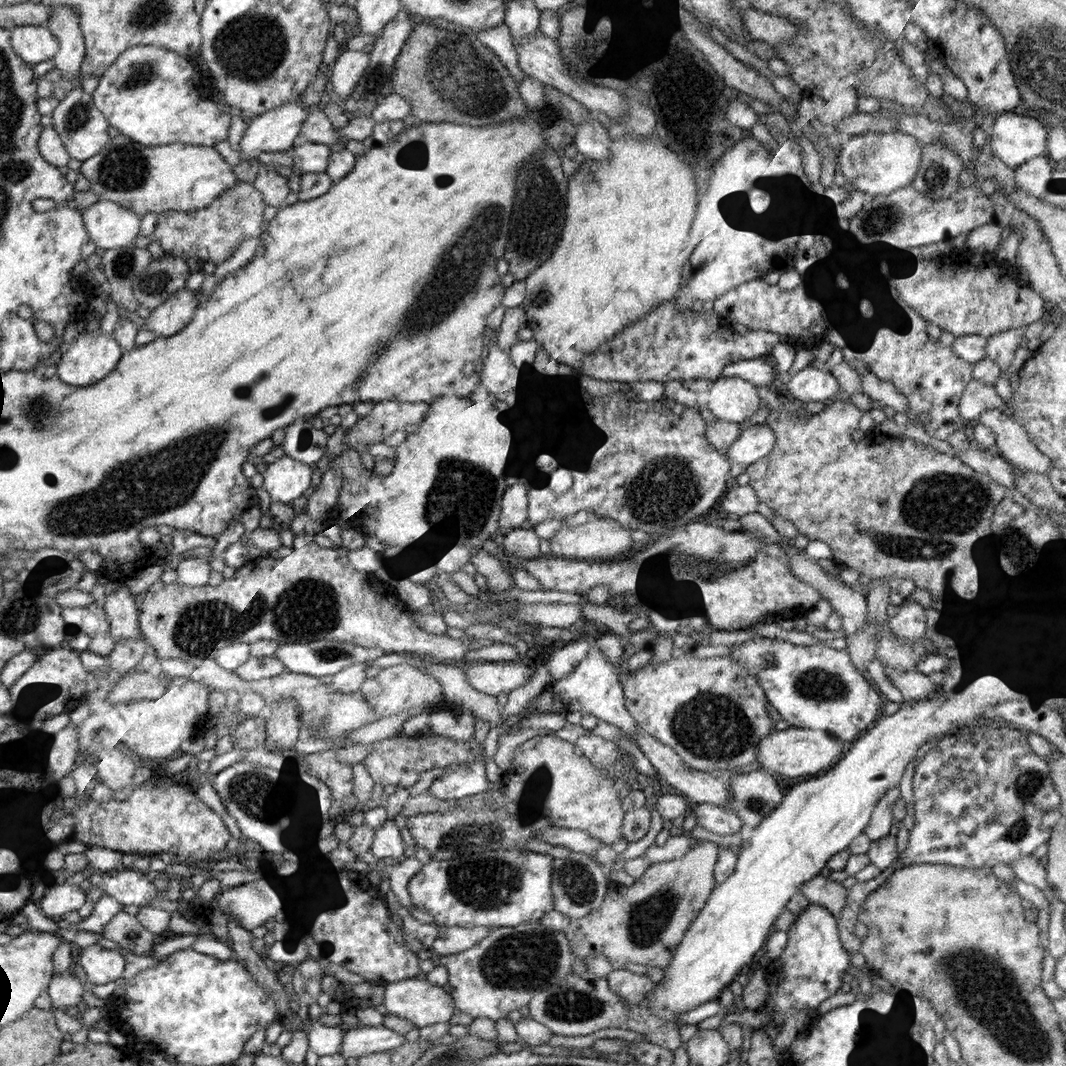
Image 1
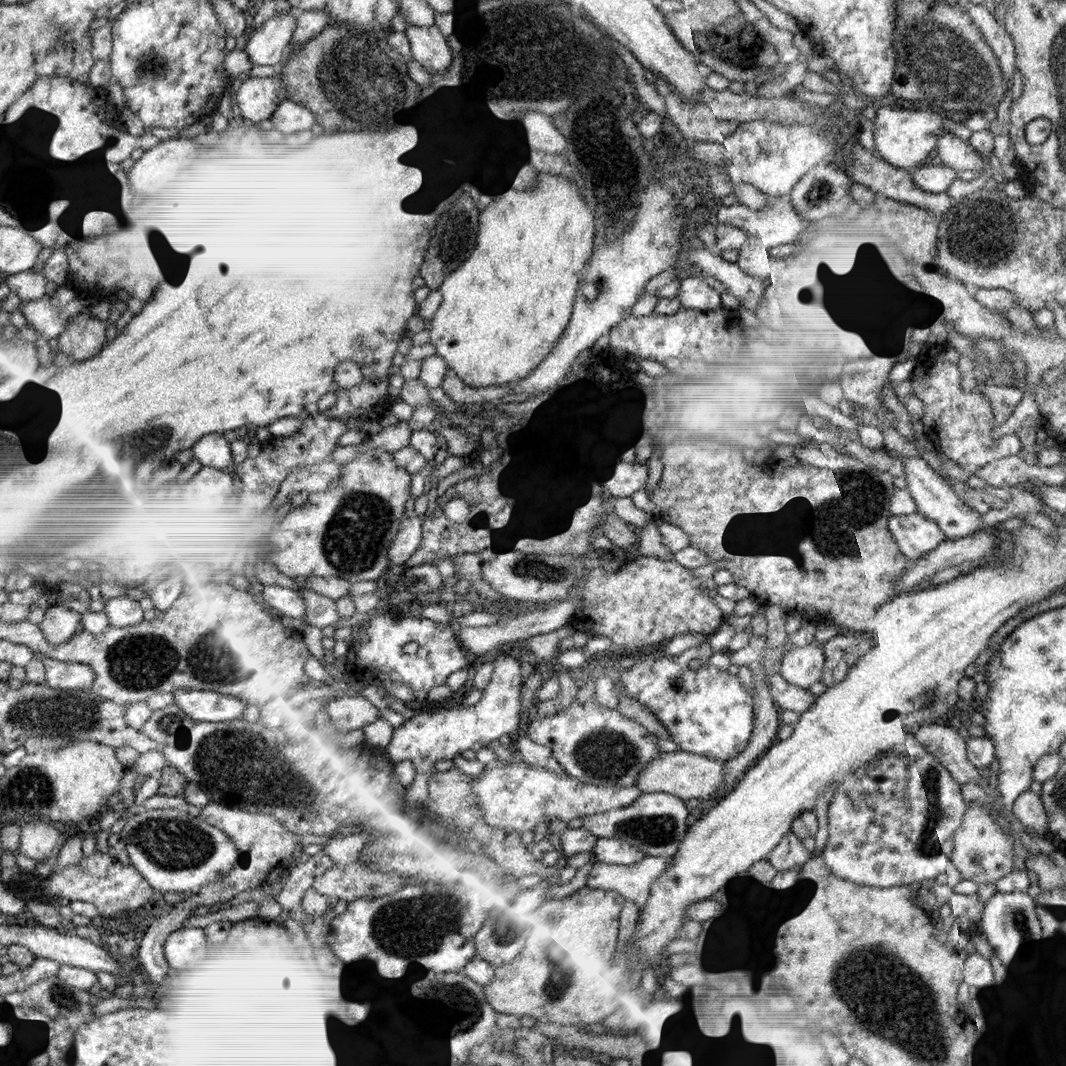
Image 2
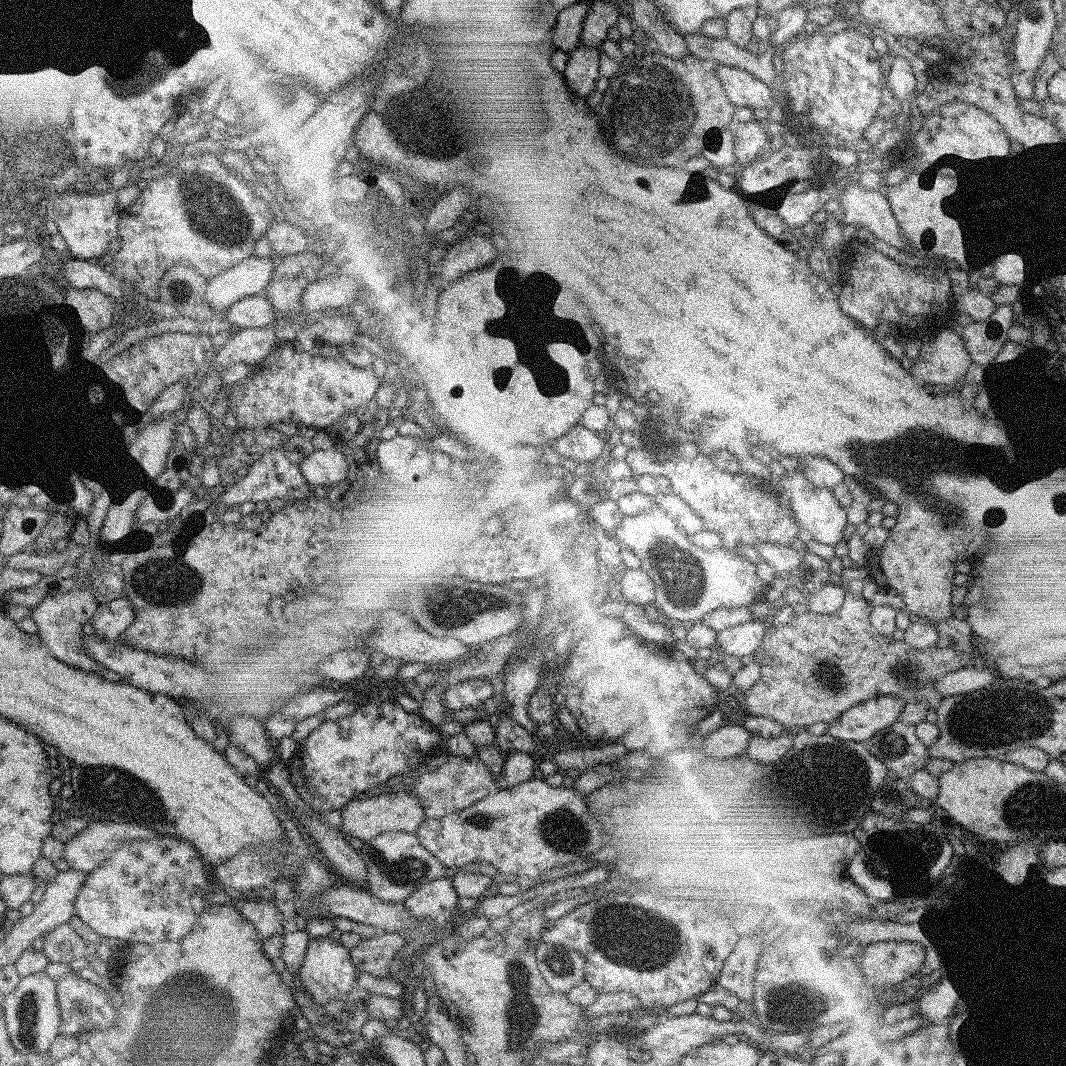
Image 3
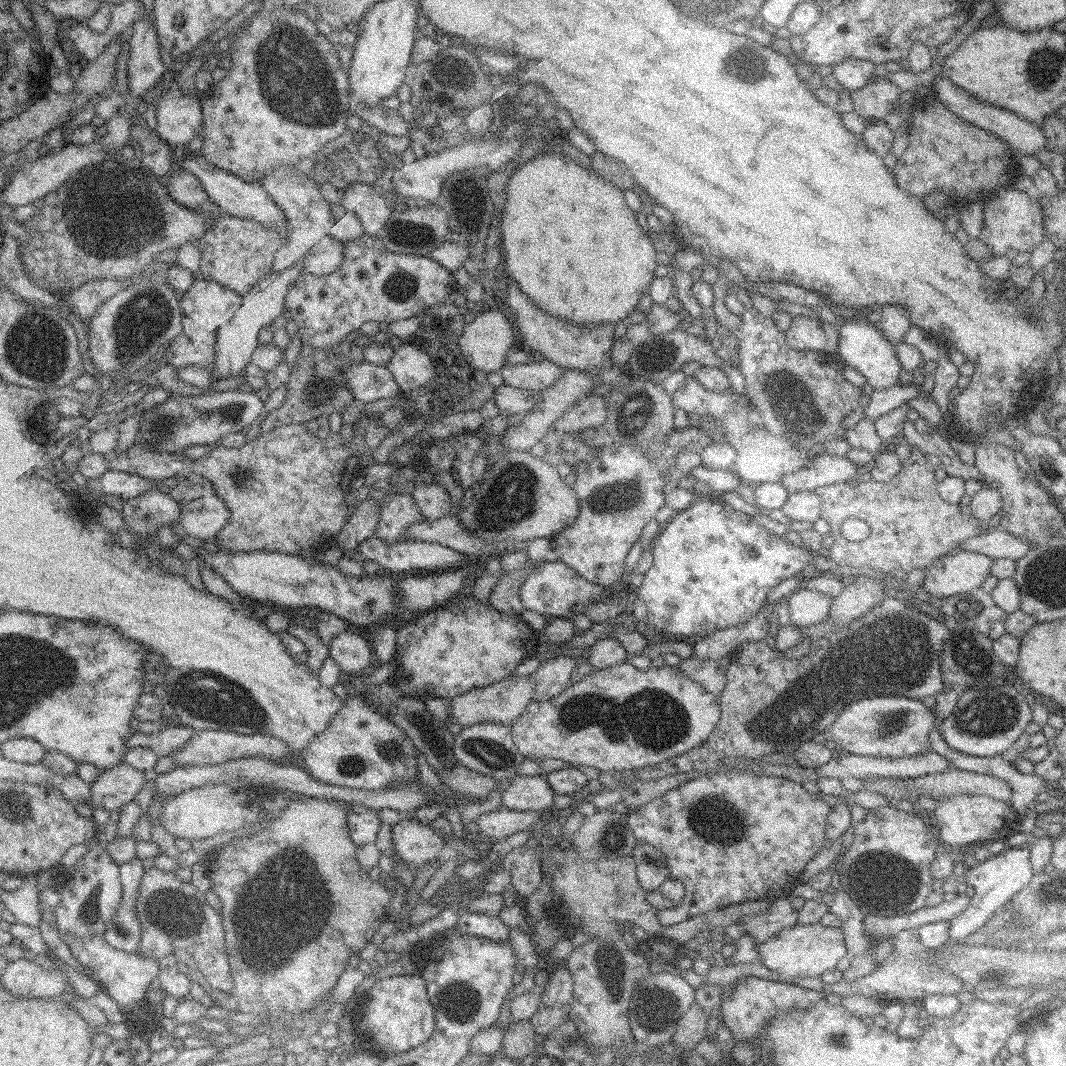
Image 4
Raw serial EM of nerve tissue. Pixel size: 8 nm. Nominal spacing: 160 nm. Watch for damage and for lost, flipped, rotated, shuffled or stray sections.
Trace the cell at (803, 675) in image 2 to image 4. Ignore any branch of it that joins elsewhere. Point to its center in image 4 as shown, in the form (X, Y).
(352, 652)

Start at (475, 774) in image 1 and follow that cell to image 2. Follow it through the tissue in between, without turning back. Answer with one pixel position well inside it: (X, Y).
(344, 850)

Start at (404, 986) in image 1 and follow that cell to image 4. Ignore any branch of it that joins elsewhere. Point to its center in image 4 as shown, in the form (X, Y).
(803, 950)

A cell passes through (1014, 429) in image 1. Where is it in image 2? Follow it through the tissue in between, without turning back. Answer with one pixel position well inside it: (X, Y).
(861, 381)

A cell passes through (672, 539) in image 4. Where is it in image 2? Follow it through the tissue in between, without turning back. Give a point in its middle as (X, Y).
(379, 657)

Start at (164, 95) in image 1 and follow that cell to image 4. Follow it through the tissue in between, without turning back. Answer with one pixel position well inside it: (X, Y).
(1027, 1)

